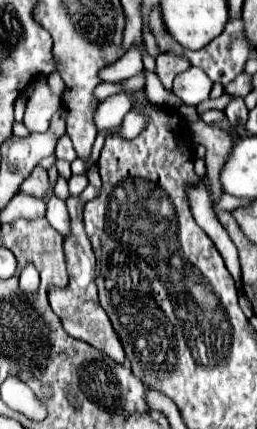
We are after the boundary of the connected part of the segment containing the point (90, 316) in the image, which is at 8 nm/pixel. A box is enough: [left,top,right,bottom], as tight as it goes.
[50,197,124,363]

